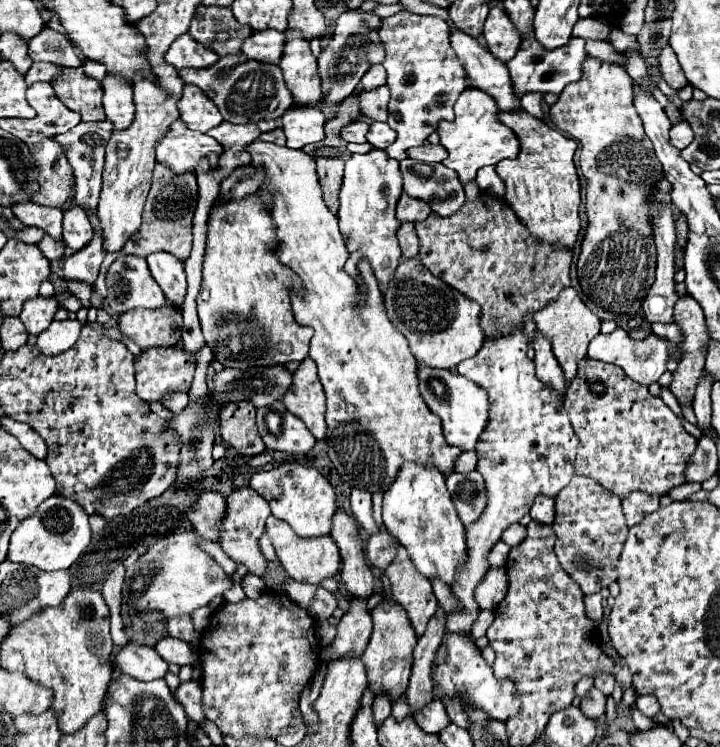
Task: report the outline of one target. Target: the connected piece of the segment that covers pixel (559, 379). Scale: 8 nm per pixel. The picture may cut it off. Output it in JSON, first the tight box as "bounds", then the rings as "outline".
{"bounds":[534,334,566,394],"outline":[[[536,334],[534,352],[536,352],[534,364],[536,364],[538,380],[544,380],[546,386],[550,386],[558,394],[562,394],[566,390],[566,378],[562,376],[562,368],[558,368],[558,360],[554,358],[554,354],[550,350],[550,342],[540,334]]]}

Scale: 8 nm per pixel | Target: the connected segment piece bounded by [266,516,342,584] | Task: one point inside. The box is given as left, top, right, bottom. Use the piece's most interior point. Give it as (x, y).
(310, 560)

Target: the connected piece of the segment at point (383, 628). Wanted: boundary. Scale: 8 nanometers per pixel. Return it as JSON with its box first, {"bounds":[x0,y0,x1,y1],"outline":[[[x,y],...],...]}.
{"bounds":[362,602,416,702],"outline":[[[380,602],[372,610],[372,620],[374,620],[374,632],[368,642],[368,648],[362,654],[366,676],[368,676],[368,688],[374,688],[376,696],[386,694],[392,702],[398,702],[408,688],[412,662],[414,662],[412,652],[416,644],[416,632],[408,620],[406,610],[396,602]]]}

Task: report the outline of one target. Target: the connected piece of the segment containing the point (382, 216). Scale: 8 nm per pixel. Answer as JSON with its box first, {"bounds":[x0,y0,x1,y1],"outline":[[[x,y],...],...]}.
{"bounds":[340,148,404,308],"outline":[[[372,148],[368,154],[352,154],[346,160],[344,170],[344,184],[340,190],[340,232],[348,238],[348,250],[350,258],[346,262],[346,272],[356,280],[360,298],[358,308],[364,304],[366,298],[366,286],[358,272],[358,262],[366,258],[372,264],[372,270],[376,270],[376,280],[380,286],[380,292],[384,294],[390,280],[394,278],[394,272],[398,264],[404,260],[396,232],[400,228],[400,222],[396,218],[396,204],[402,194],[402,174],[396,160],[388,158],[384,150]]]}

